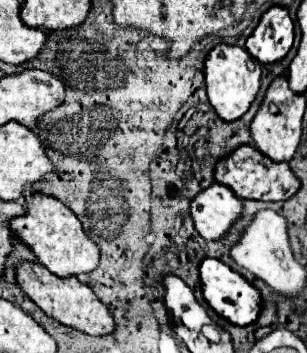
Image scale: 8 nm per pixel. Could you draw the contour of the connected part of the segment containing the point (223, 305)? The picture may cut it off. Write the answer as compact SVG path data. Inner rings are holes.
M204 259L200 265L200 279L202 279L204 297L218 315L232 321L234 325L252 325L258 321L262 311L262 297L258 289L252 283L248 283L240 273L232 271L228 265L224 265L218 259Z

